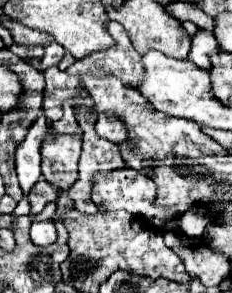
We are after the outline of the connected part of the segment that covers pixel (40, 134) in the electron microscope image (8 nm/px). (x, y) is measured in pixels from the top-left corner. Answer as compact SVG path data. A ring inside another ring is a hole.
M38 117L30 127L26 139L16 149L16 173L24 193L30 193L34 183L42 177L40 173L40 145L48 135L50 127L46 117Z

